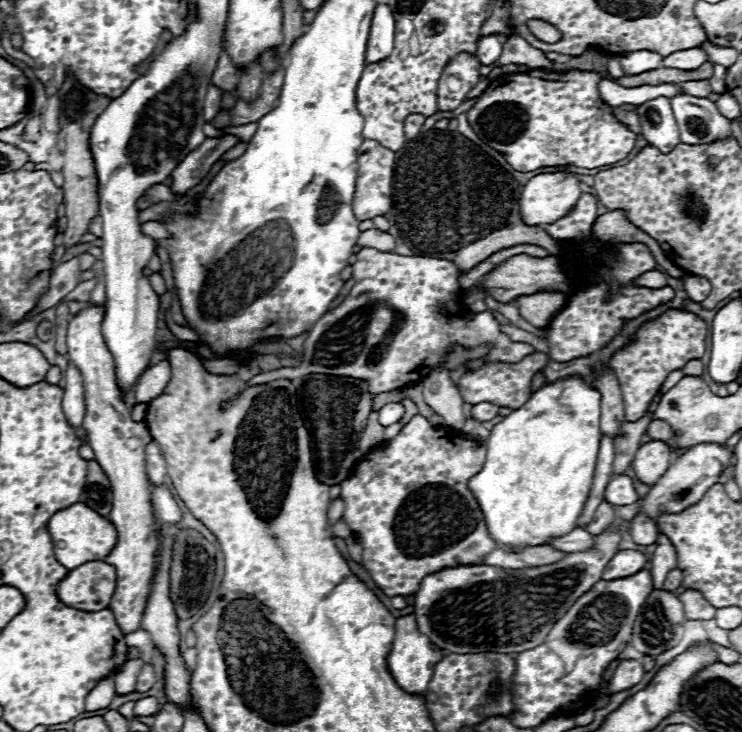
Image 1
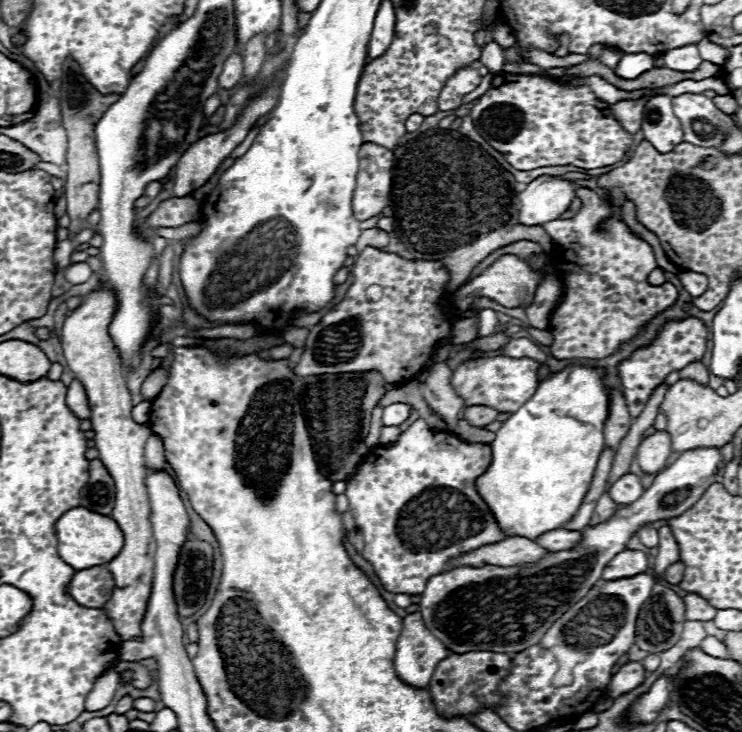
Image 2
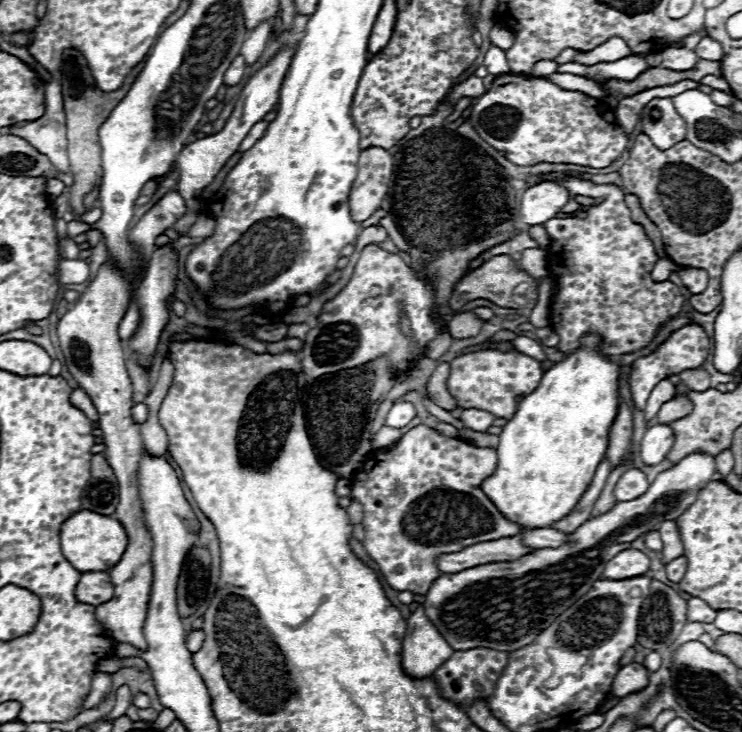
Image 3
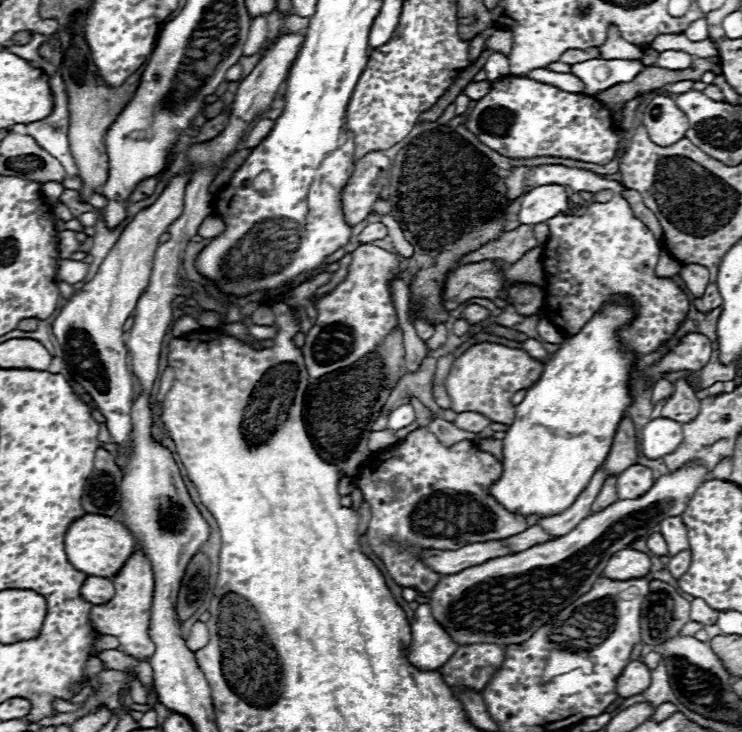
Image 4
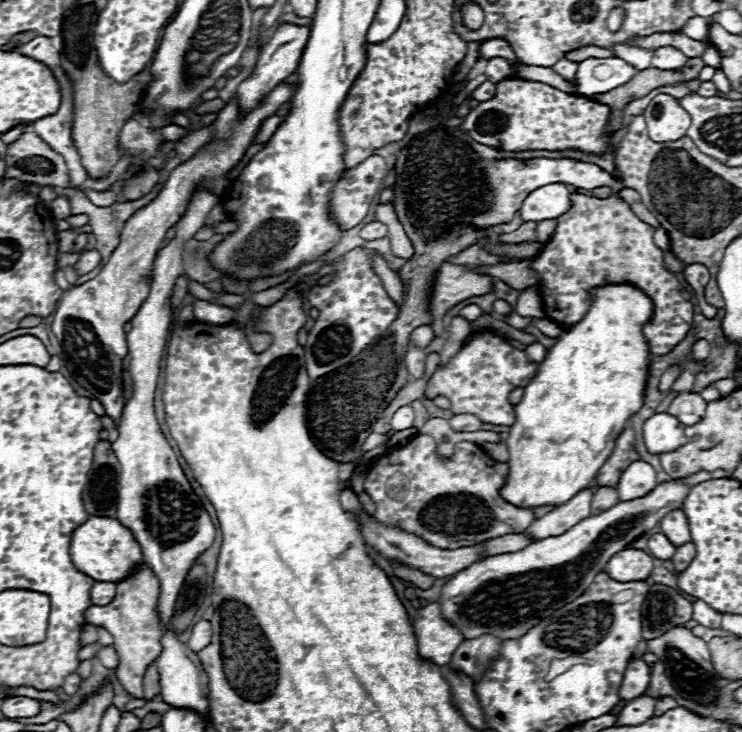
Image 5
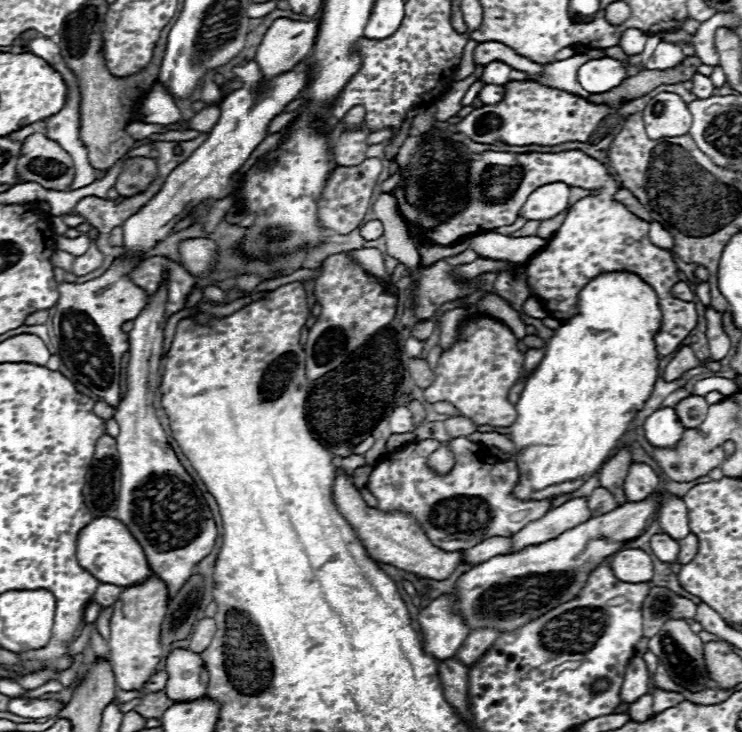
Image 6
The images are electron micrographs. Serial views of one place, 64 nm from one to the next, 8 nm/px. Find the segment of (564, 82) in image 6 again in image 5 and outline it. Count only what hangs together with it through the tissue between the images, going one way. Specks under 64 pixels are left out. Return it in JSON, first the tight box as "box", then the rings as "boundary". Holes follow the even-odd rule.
{"box":[552,58,578,84],"boundary":[[[562,58],[562,60],[558,60],[552,68],[554,68],[554,72],[560,74],[564,80],[568,80],[568,82],[574,84],[574,76],[576,76],[576,70],[578,70],[578,62],[572,62],[572,60]]]}

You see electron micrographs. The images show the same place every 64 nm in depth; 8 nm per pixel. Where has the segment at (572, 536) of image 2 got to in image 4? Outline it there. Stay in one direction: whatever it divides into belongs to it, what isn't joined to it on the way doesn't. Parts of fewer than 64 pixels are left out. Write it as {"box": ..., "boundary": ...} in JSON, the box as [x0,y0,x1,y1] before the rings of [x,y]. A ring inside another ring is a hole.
{"box":[504,526,552,552],"boundary":[[[532,526],[532,528],[528,528],[528,530],[524,530],[524,532],[516,534],[516,536],[504,538],[504,540],[506,540],[510,552],[512,552],[512,550],[514,550],[514,552],[522,552],[522,550],[526,550],[526,548],[530,548],[530,546],[536,546],[536,544],[540,544],[540,542],[552,540],[552,536],[544,534],[544,530],[540,530],[538,526]]]}

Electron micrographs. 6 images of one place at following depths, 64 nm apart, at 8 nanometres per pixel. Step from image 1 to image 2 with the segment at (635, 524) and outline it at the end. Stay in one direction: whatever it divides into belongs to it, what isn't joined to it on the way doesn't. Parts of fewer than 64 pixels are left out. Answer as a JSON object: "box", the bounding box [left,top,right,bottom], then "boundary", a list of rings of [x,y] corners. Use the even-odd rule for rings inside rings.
{"box":[636,526,660,548],"boundary":[[[646,526],[644,530],[638,530],[636,536],[638,536],[640,542],[642,542],[644,546],[648,546],[648,548],[656,548],[658,542],[660,542],[660,540],[658,540],[658,530],[652,528],[652,526]]]}

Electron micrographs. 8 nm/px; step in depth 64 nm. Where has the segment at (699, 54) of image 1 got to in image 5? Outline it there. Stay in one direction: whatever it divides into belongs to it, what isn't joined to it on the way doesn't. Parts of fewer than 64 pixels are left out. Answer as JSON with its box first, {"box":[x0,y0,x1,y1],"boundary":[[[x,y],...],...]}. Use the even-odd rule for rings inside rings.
{"box":[650,18,706,70],"boundary":[[[690,18],[684,24],[684,34],[692,40],[702,40],[706,36],[706,20],[704,18]],[[662,46],[654,52],[654,58],[650,62],[652,68],[658,68],[658,70],[678,70],[680,66],[686,64],[686,56],[674,48],[674,46]]]}

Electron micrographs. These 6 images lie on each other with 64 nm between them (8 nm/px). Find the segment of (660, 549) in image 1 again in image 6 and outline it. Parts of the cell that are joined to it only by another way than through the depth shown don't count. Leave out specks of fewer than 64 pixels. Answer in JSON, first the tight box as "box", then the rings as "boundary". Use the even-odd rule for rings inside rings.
{"box":[656,496,690,540],"boundary":[[[668,496],[664,498],[660,510],[658,510],[658,516],[656,516],[656,522],[660,524],[660,528],[680,540],[684,536],[690,534],[688,530],[688,516],[686,516],[686,504],[680,496]]]}

